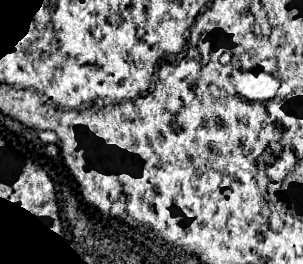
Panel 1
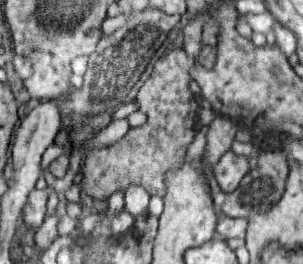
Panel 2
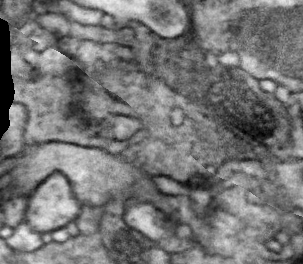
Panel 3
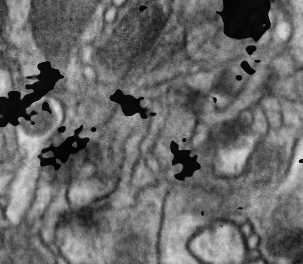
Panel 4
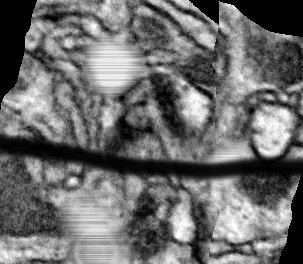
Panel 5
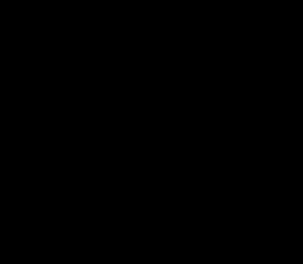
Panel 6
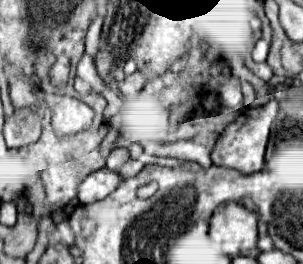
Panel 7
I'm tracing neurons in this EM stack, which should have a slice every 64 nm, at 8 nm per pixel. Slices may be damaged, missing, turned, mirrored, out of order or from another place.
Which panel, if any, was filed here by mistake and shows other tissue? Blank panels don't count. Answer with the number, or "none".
1

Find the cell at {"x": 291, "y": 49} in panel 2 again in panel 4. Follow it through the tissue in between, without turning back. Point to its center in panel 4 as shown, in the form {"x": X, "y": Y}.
{"x": 281, "y": 33}

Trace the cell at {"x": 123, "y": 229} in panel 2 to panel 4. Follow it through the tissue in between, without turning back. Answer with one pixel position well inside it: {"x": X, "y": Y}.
{"x": 124, "y": 197}

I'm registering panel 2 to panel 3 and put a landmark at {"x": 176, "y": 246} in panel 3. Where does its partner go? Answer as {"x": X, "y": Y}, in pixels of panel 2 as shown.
{"x": 257, "y": 141}

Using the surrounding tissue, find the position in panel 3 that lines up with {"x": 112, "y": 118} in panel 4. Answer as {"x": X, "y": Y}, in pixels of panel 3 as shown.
{"x": 163, "y": 86}

